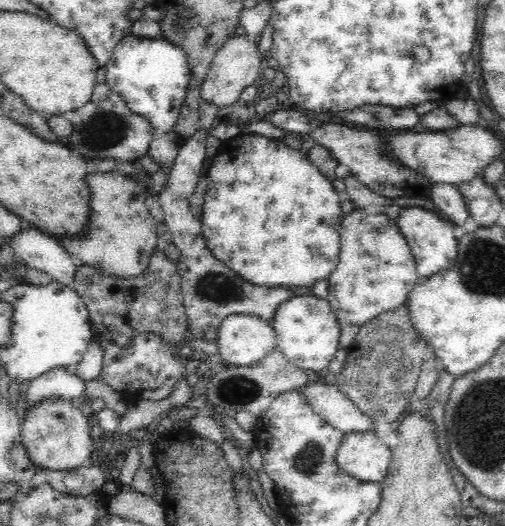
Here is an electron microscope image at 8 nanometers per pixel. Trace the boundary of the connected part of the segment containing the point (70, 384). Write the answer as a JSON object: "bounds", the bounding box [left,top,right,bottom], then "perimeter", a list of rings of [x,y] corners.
{"bounds":[28,366,86,407],"perimeter":[[[58,366],[30,382],[28,386],[28,407],[35,402],[51,397],[62,399],[79,398],[86,390],[86,381],[76,376],[75,369],[68,366]]]}

